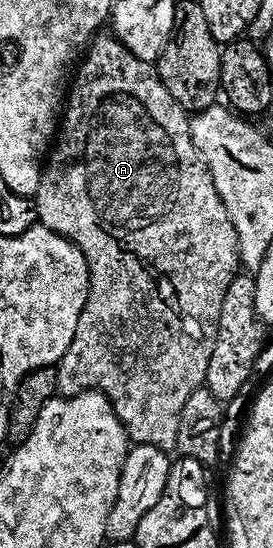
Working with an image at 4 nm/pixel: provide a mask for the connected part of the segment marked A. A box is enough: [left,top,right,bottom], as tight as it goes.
[36,33,242,452]

